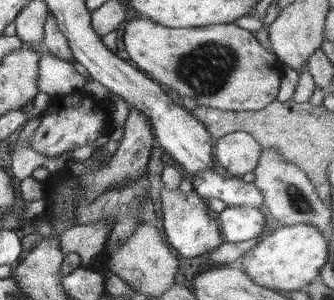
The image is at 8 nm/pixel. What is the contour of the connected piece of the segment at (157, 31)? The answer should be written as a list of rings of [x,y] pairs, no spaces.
[[[139,16],[126,25],[123,37],[130,62],[173,94],[188,96],[197,104],[218,110],[255,111],[277,100],[284,64],[274,53],[266,51],[254,35],[236,23],[174,29]]]

